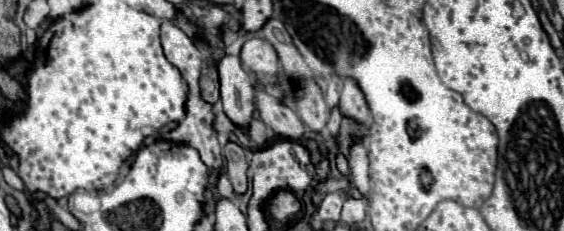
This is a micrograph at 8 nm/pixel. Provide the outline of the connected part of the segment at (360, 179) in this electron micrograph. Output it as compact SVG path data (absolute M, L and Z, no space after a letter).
M356 141L350 147L348 161L350 161L350 175L354 187L366 197L370 191L370 177L368 177L368 151L364 141Z

